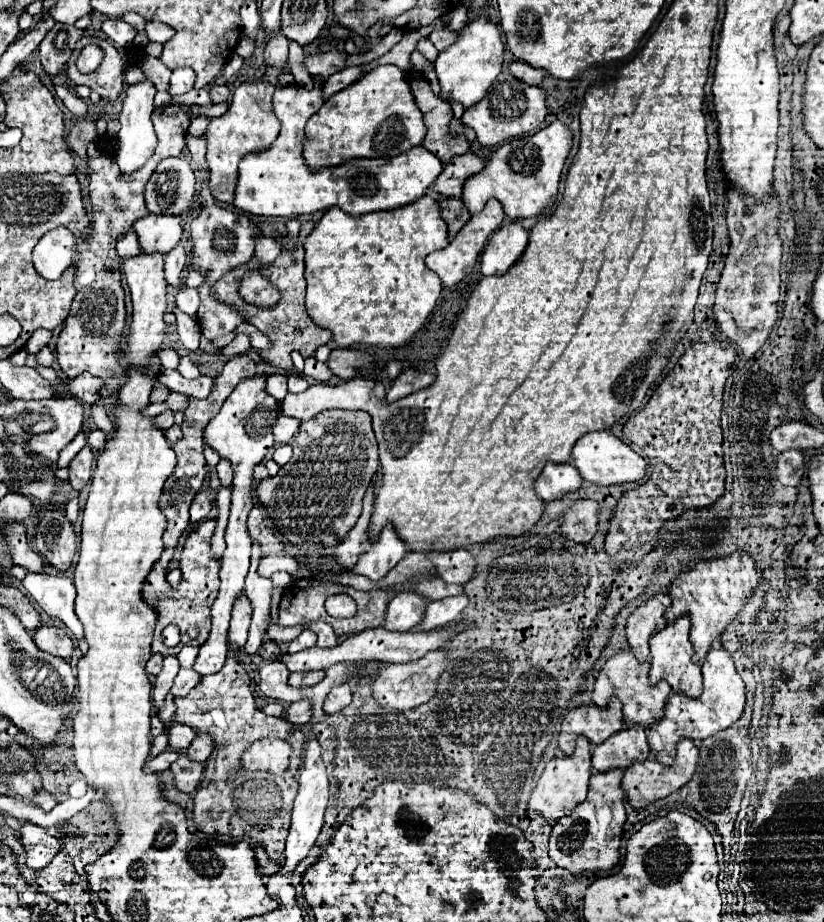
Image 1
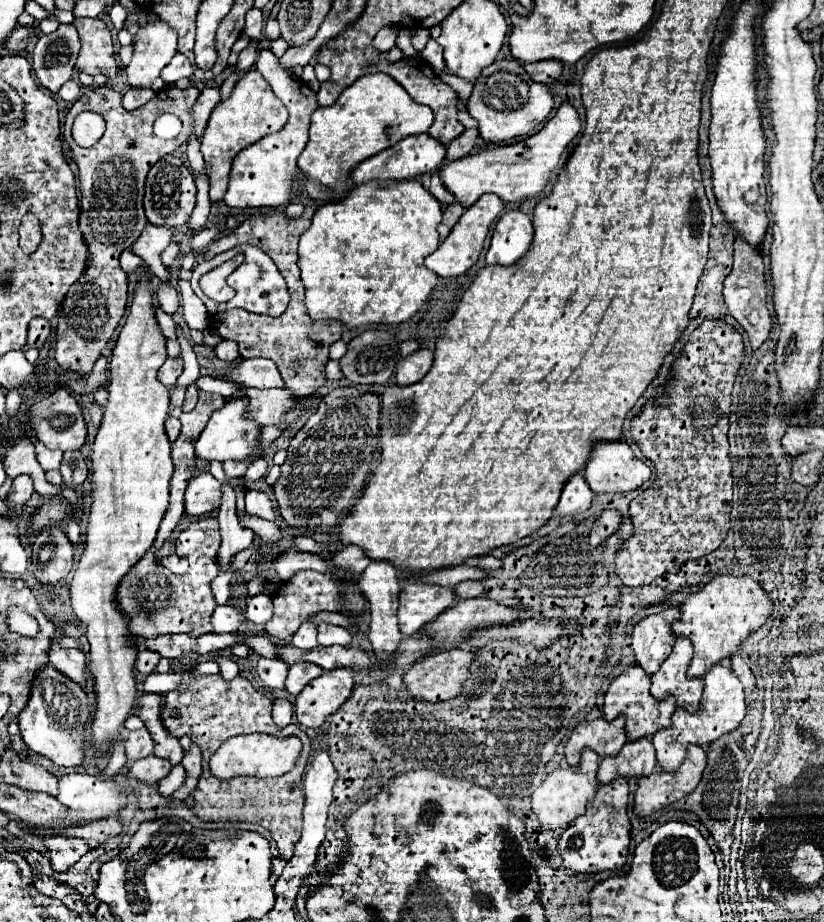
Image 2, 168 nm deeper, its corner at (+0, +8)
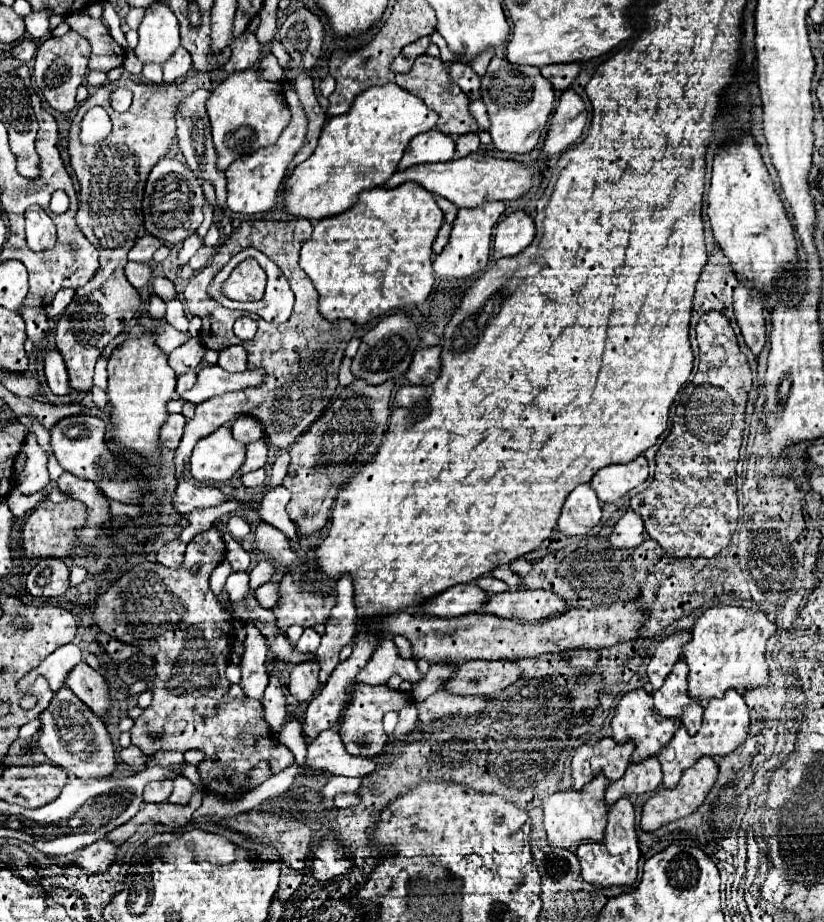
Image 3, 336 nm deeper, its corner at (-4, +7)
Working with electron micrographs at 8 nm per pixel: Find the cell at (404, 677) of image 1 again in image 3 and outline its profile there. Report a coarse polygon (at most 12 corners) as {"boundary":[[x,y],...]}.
{"boundary":[[474,660],[444,682],[452,694],[496,696],[522,678],[508,660]]}

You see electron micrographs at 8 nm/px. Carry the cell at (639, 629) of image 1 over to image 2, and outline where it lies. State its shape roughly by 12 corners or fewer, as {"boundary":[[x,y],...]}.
{"boundary":[[664,607],[632,629],[636,663],[656,673],[672,651],[678,607]]}

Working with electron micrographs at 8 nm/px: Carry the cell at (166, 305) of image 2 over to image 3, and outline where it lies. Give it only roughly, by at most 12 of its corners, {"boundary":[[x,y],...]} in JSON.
{"boundary":[[168,278],[154,280],[154,292],[162,300],[176,296],[174,284]]}

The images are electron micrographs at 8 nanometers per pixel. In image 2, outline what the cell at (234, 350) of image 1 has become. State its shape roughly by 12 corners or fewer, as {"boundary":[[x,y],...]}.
{"boundary":[[222,341],[214,353],[222,361],[238,357],[236,341]]}

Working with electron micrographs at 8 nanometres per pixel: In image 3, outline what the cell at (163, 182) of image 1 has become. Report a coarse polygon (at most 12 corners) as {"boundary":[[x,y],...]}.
{"boundary":[[162,158],[144,188],[146,232],[184,242],[202,224],[202,182]]}

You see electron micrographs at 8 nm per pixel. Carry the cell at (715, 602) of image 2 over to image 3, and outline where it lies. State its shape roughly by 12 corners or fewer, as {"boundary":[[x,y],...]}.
{"boundary":[[706,610],[684,646],[690,696],[768,684],[764,612]]}

